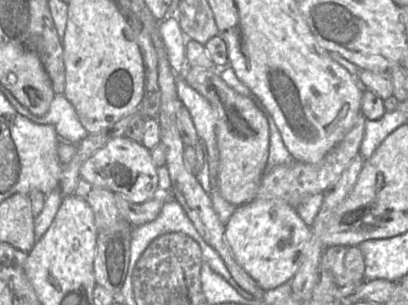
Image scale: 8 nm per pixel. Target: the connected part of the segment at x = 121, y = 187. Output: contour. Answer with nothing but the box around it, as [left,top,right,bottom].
[80,137,158,203]

